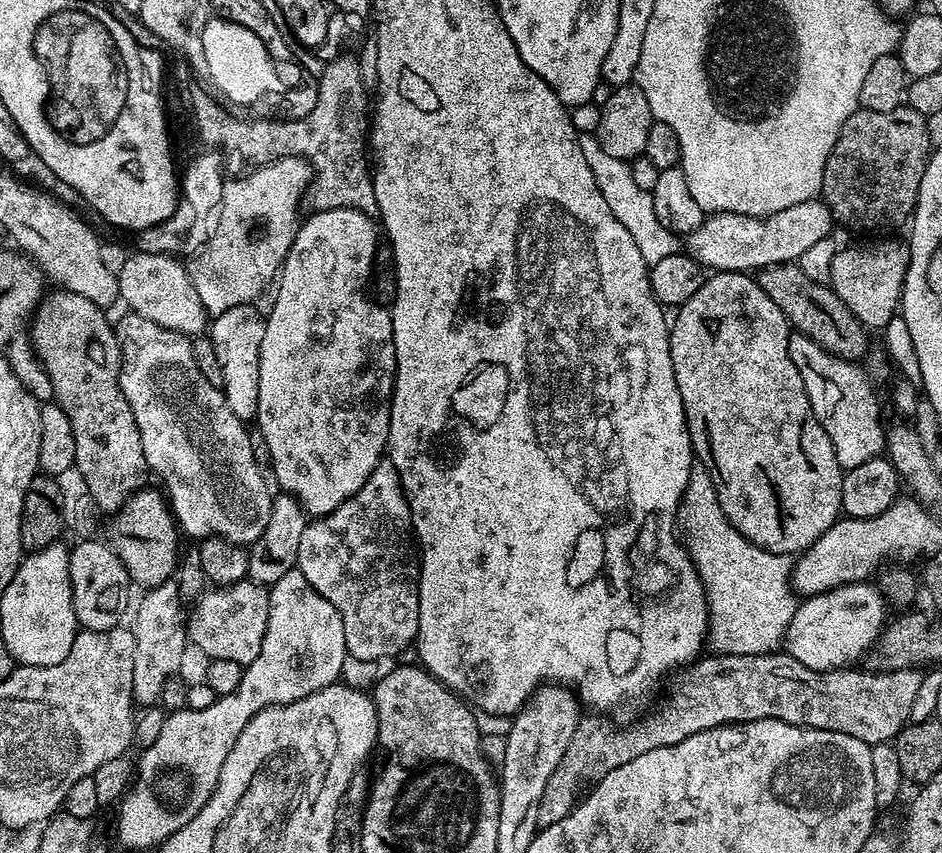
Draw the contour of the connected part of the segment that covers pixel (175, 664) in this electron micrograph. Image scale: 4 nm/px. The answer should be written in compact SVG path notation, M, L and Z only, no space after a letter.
M175 579L162 582L143 593L138 618L135 619L131 632L134 634L132 698L140 706L155 705L162 694L162 686L166 686L168 679L177 675L184 664L186 608L178 594Z

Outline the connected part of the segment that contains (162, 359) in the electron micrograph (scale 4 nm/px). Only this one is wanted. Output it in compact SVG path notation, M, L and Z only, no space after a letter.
M125 314L115 325L120 344L120 389L134 414L142 438L142 454L148 468L164 480L163 491L185 537L217 536L231 544L250 546L270 520L273 493L268 492L262 465L254 458L254 440L248 437L245 421L237 418L227 405L223 391L211 385L198 368L192 353L193 341L182 333L164 329L149 319Z

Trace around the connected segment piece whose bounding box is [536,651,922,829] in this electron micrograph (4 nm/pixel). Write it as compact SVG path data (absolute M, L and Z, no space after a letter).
M779 651L767 652L766 654L738 654L737 656L701 655L699 659L687 665L675 677L675 679L677 678L676 685L673 686L672 693L665 698L664 705L657 712L650 713L641 724L632 724L629 728L624 728L619 732L618 729L611 728L604 721L607 719L601 718L599 715L589 715L592 716L589 720L588 717L581 719L574 730L574 738L570 738L570 746L566 746L566 754L562 754L562 762L558 762L558 766L554 769L554 774L550 774L550 782L546 782L546 790L542 790L542 802L538 806L538 822L536 823L536 827L537 829L542 829L554 822L562 822L562 818L566 818L566 814L572 812L572 809L580 803L585 793L591 790L598 782L602 782L602 778L606 778L606 774L610 774L610 770L618 770L618 766L630 762L630 758L639 758L641 754L646 754L649 750L658 750L658 746L674 746L678 742L690 738L690 734L698 734L702 730L710 730L711 728L721 728L723 724L745 724L746 722L754 722L755 720L778 720L786 722L788 725L798 725L803 728L830 730L832 733L847 734L852 738L858 738L859 741L866 742L869 746L889 743L892 739L895 739L896 734L909 721L909 712L914 704L914 697L918 694L918 686L922 679L921 673L914 668L903 668L902 670L894 670L893 672L873 672L871 670L859 672L858 669L859 667L849 666L847 668L832 668L829 672L815 672L814 670L810 670L810 666L802 666L802 662L798 662L787 654L781 654Z

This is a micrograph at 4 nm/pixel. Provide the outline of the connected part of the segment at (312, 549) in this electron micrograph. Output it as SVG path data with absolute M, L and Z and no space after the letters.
M382 462L370 474L370 478L366 478L366 482L356 491L353 496L346 498L346 502L342 502L342 506L338 506L330 514L318 516L309 519L302 530L302 542L298 542L298 558L296 559L296 567L300 569L300 573L306 578L306 582L310 582L310 586L322 594L322 598L326 598L326 602L330 602L330 606L334 606L334 610L338 610L338 614L342 614L342 630L346 630L346 646L348 647L349 657L356 660L384 660L387 656L396 656L404 647L411 645L416 639L416 631L418 630L418 582L420 581L420 561L418 559L418 545L412 534L412 519L410 518L410 506L404 497L404 491L400 485L398 474L394 470L394 466L387 462Z

